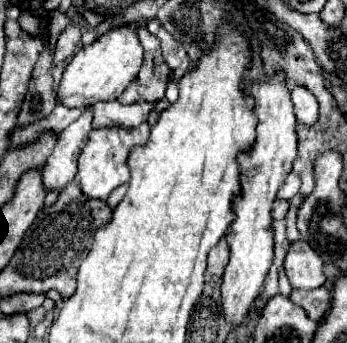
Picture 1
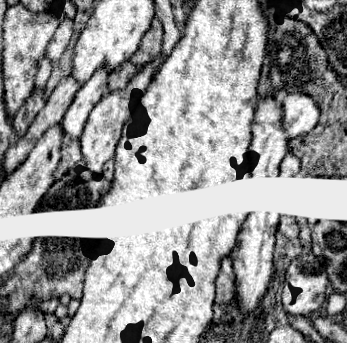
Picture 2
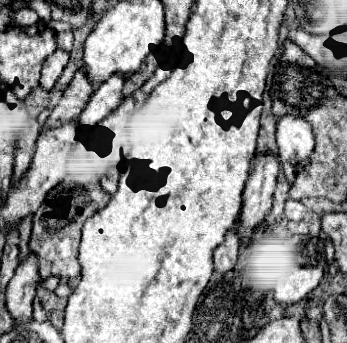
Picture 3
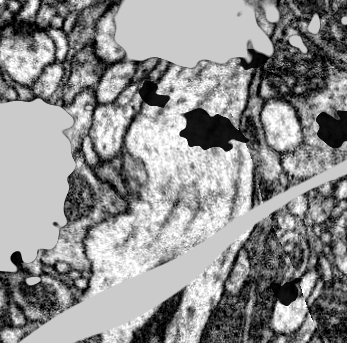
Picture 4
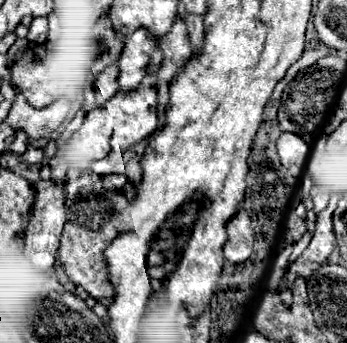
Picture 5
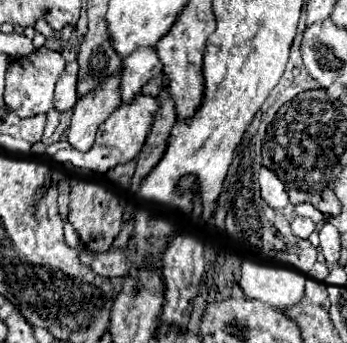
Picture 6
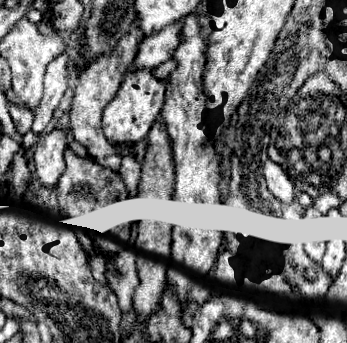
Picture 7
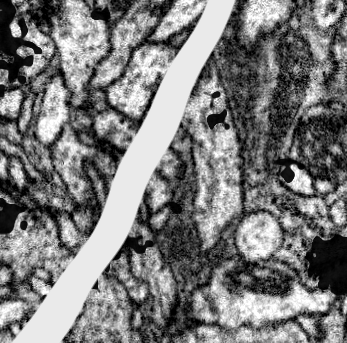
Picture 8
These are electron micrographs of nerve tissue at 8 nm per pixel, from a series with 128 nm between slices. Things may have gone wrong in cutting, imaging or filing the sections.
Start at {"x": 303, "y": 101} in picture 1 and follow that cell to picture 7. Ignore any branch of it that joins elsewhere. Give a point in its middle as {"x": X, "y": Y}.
{"x": 279, "y": 184}

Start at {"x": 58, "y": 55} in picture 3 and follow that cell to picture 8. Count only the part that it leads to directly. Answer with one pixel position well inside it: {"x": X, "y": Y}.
{"x": 8, "y": 103}

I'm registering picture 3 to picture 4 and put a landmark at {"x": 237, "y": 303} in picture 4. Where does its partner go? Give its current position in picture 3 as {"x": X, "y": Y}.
{"x": 228, "y": 282}

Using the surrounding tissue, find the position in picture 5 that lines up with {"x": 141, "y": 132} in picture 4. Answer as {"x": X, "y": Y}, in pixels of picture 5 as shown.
{"x": 159, "y": 131}

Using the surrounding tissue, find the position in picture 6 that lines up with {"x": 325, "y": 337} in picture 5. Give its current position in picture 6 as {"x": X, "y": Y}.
{"x": 343, "y": 341}

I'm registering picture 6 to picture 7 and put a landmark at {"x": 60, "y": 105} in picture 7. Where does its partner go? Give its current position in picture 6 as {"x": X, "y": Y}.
{"x": 66, "y": 118}

